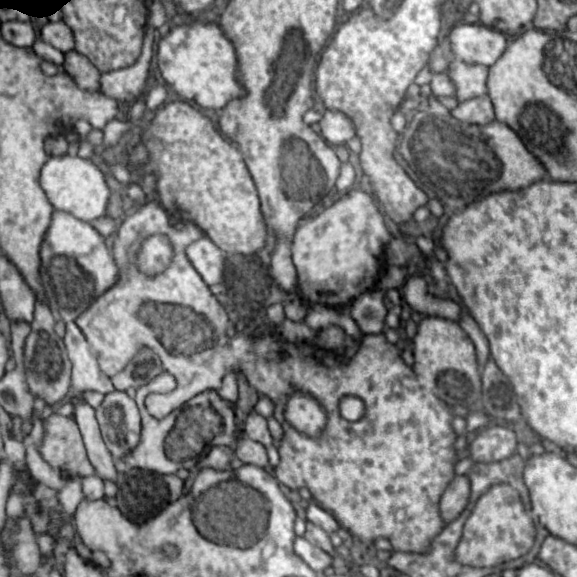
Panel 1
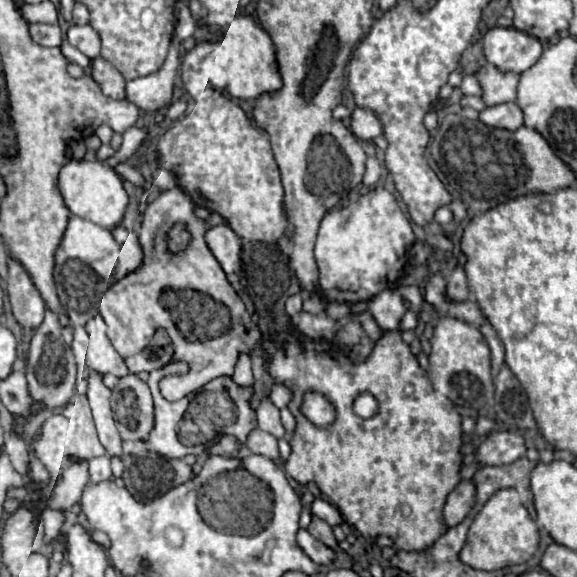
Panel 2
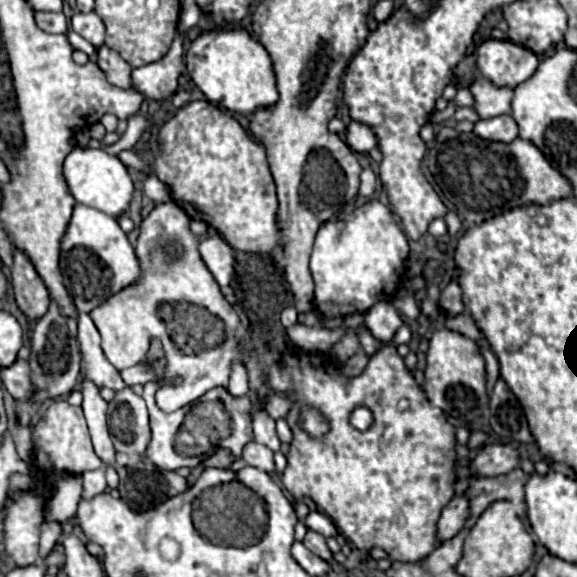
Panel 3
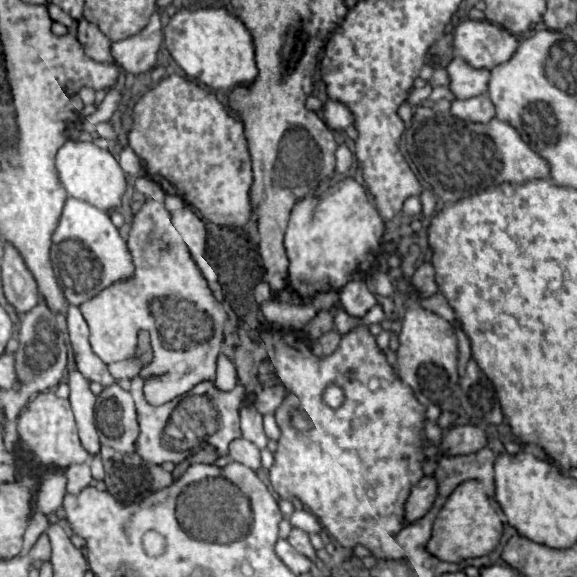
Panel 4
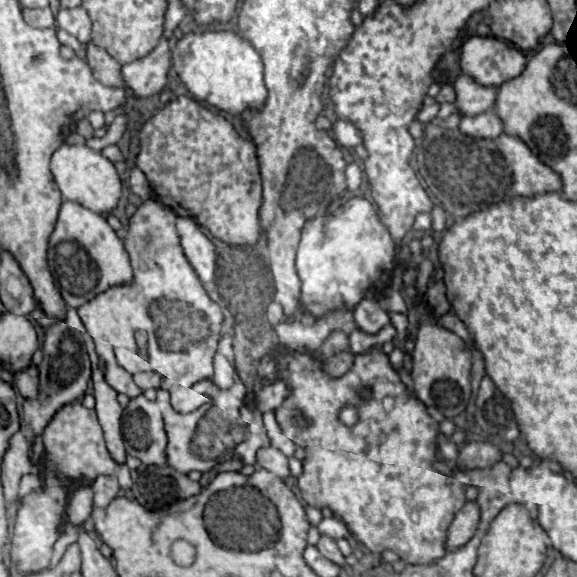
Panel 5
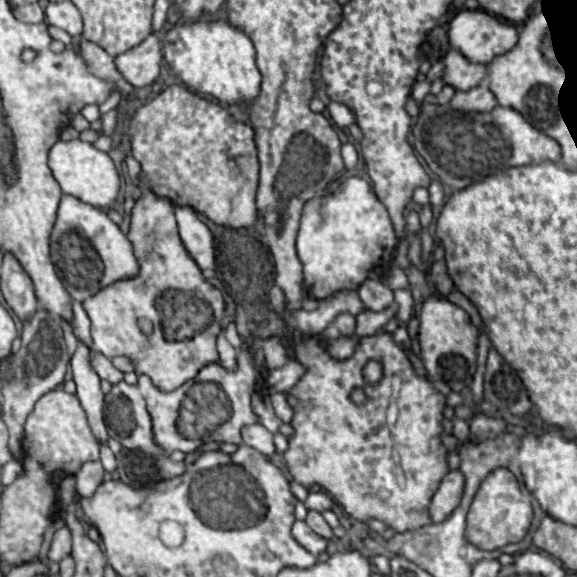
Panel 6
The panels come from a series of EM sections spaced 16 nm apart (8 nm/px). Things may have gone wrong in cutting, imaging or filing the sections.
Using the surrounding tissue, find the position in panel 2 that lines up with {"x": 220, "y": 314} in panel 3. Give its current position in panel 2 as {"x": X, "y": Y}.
{"x": 225, "y": 302}

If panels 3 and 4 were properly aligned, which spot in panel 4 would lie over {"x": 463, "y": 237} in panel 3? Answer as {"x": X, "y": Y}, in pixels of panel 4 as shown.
{"x": 438, "y": 216}

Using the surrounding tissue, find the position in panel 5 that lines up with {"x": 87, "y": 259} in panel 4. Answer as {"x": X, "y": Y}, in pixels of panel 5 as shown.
{"x": 83, "y": 262}

